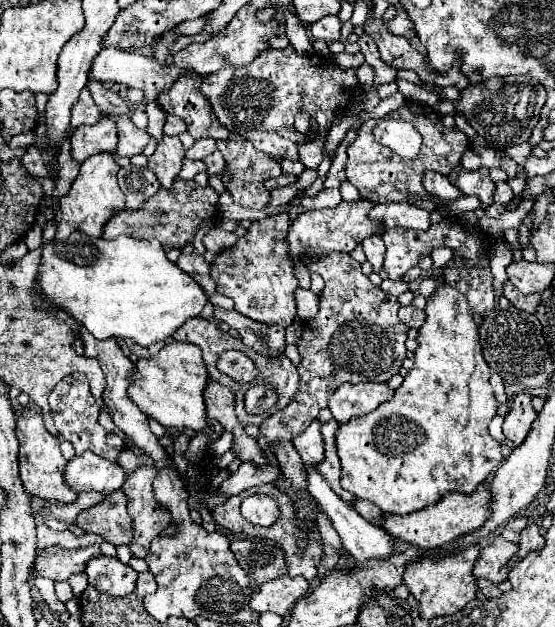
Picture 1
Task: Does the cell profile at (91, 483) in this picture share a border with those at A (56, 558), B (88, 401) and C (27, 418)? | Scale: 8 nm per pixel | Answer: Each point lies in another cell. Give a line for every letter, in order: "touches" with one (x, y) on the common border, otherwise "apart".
A: apart
B: touches (97, 455)
C: touches (65, 480)

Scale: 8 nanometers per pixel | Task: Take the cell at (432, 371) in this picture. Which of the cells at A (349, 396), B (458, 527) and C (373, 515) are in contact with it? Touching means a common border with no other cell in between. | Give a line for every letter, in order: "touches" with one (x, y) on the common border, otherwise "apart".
A: touches (371, 410)
B: touches (438, 501)
C: touches (372, 503)

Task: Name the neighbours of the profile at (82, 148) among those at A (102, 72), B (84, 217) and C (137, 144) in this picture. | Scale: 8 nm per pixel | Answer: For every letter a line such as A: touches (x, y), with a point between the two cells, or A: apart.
A: apart
B: touches (96, 153)
C: touches (116, 133)

